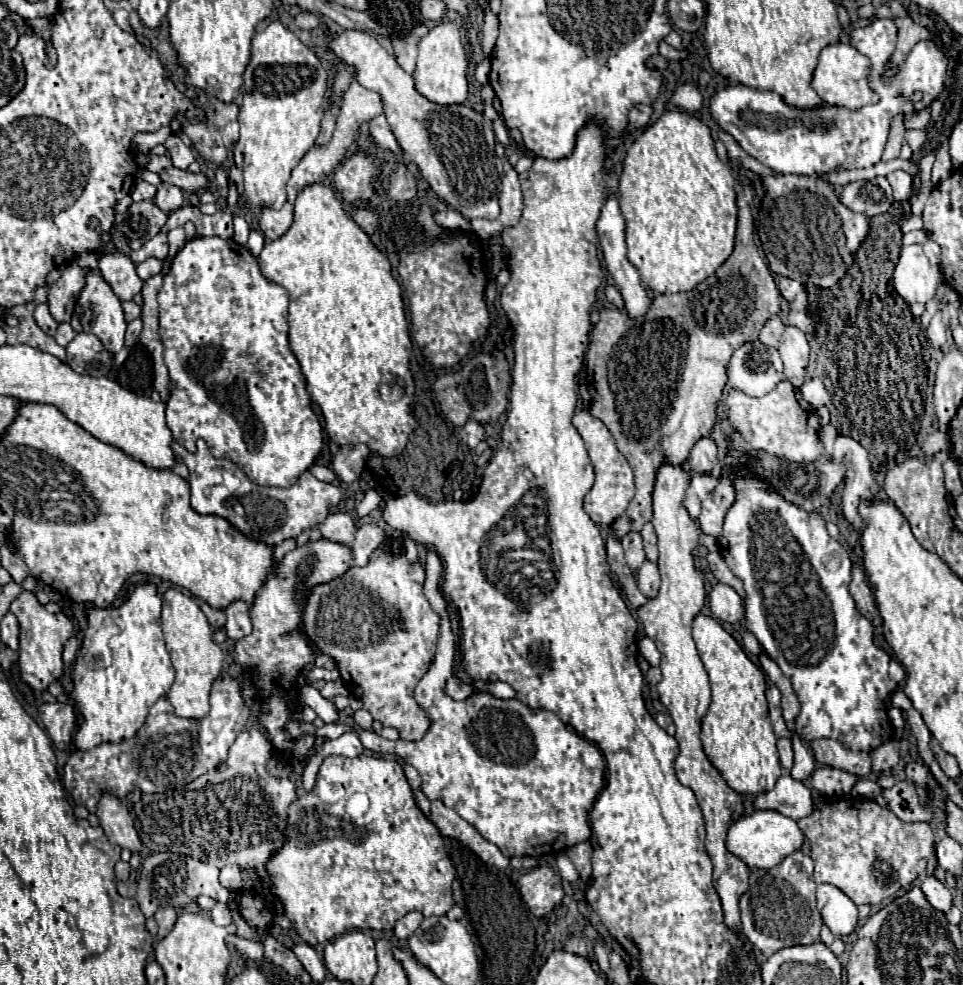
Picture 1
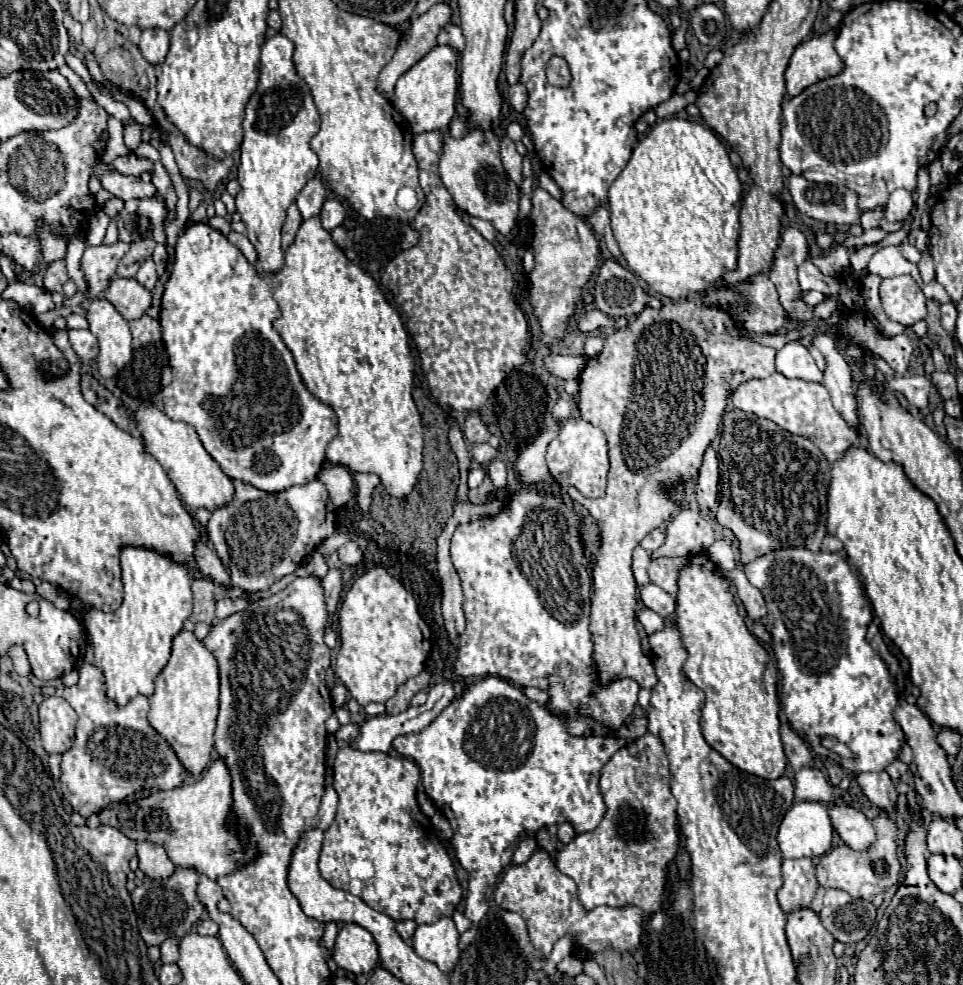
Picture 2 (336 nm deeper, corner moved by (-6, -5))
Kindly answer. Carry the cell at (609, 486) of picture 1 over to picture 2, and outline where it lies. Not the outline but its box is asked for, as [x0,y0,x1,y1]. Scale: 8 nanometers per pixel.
[546,418,608,498]

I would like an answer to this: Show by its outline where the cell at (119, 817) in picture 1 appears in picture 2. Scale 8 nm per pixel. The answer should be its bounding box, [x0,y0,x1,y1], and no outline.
[136,842,176,880]

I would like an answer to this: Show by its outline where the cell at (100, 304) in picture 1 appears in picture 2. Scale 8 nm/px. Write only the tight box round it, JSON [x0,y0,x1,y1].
[86,300,132,378]

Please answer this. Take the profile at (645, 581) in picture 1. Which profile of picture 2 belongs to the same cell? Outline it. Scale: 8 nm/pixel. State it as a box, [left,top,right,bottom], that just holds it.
[640,584,676,618]

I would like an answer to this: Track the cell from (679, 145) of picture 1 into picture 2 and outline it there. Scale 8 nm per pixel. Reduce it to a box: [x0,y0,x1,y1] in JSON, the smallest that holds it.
[608,118,743,300]

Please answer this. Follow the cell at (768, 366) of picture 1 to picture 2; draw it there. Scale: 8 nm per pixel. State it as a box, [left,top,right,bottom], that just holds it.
[776,342,822,382]

